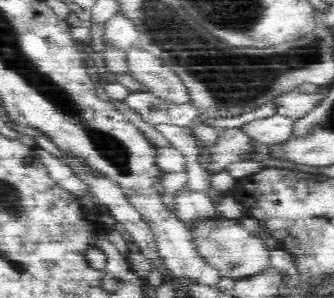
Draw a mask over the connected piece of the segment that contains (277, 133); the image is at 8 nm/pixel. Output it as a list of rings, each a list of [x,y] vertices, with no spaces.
[[[280,114],[268,115],[268,117],[248,121],[248,123],[240,125],[237,130],[252,138],[255,144],[266,145],[266,143],[281,140],[288,135],[291,130],[291,121],[291,118]]]

